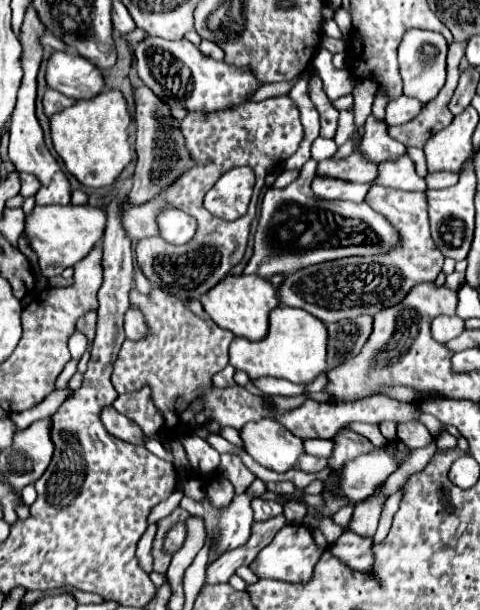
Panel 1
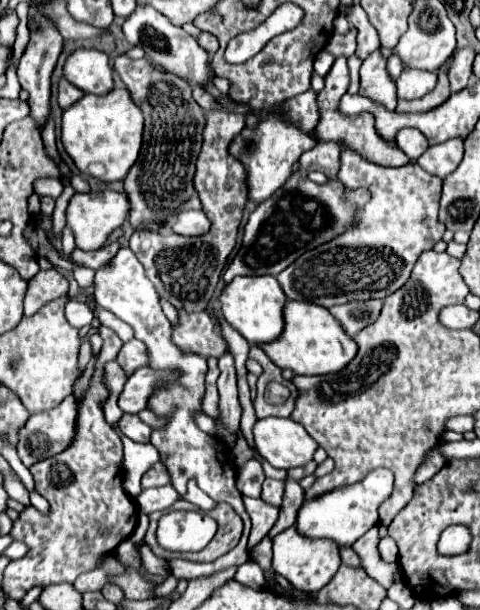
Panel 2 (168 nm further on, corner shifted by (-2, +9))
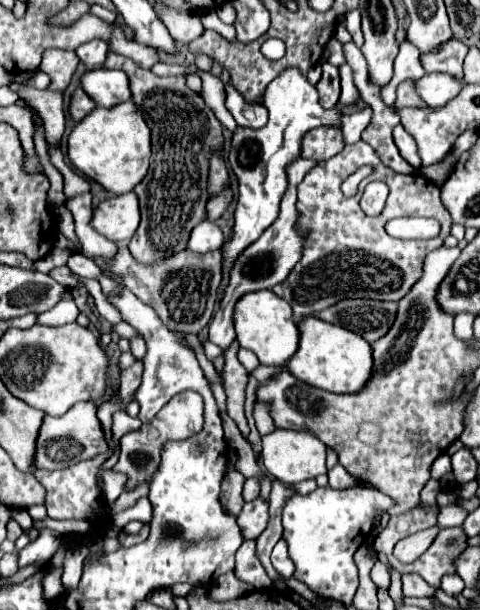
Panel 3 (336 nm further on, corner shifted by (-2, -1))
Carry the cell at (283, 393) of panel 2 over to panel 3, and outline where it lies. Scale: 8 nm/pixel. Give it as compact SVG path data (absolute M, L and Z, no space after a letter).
M256 406L256 408L254 408L254 420L256 420L256 428L258 428L260 436L270 434L270 432L276 428L274 422L272 422L272 418L270 418L268 406Z

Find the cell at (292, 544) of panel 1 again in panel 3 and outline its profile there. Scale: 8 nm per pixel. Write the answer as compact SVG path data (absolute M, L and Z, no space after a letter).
M278 540L274 550L272 550L272 564L274 568L284 576L284 578L290 578L294 574L294 564L290 562L290 556L288 556L288 550L286 550L286 542L284 540Z

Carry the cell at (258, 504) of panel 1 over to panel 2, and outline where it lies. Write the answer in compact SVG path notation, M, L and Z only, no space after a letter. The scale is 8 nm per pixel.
M244 496L244 506L252 520L252 532L250 532L250 540L248 540L248 548L252 548L276 524L280 508L264 502L262 498L246 498L246 496Z

